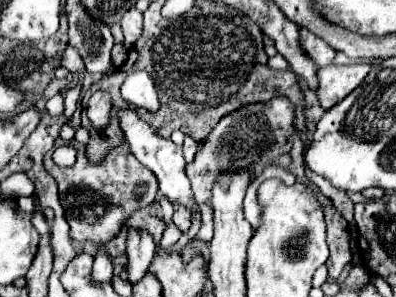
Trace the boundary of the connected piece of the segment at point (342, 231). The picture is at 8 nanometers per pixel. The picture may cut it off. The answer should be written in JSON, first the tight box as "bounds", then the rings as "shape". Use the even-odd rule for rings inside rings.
{"bounds":[312,188,352,280],"shape":[[[312,188],[318,202],[322,204],[324,210],[324,222],[326,222],[326,236],[328,236],[328,246],[330,246],[330,258],[326,262],[330,278],[336,280],[344,266],[352,260],[352,250],[350,250],[350,234],[348,234],[348,222],[342,218],[342,214],[334,208],[330,198],[326,198],[322,192]]]}

